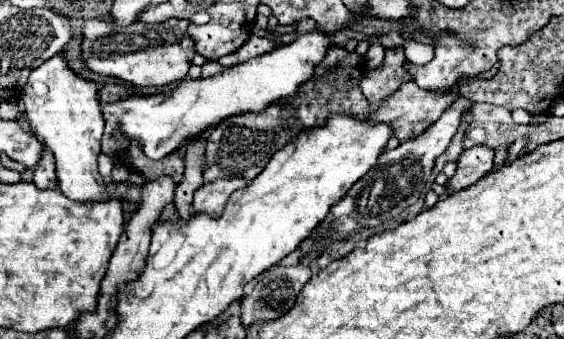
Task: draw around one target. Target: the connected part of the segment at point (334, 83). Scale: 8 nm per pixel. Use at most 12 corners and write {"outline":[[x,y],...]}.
{"outline":[[328,47],[296,95],[208,135],[204,181],[250,183],[328,113],[366,117],[362,59]]}

